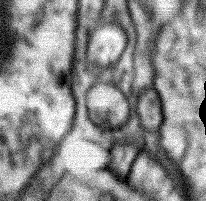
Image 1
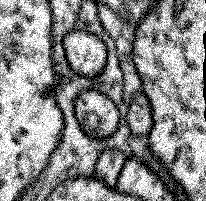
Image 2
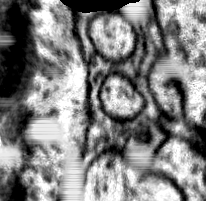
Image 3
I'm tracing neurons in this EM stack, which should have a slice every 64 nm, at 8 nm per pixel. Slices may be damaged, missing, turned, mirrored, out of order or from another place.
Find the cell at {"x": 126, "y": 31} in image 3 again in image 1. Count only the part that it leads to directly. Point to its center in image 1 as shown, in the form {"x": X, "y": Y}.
{"x": 106, "y": 47}

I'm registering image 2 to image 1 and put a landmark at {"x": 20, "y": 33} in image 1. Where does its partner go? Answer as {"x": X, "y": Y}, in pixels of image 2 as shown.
{"x": 0, "y": 54}

